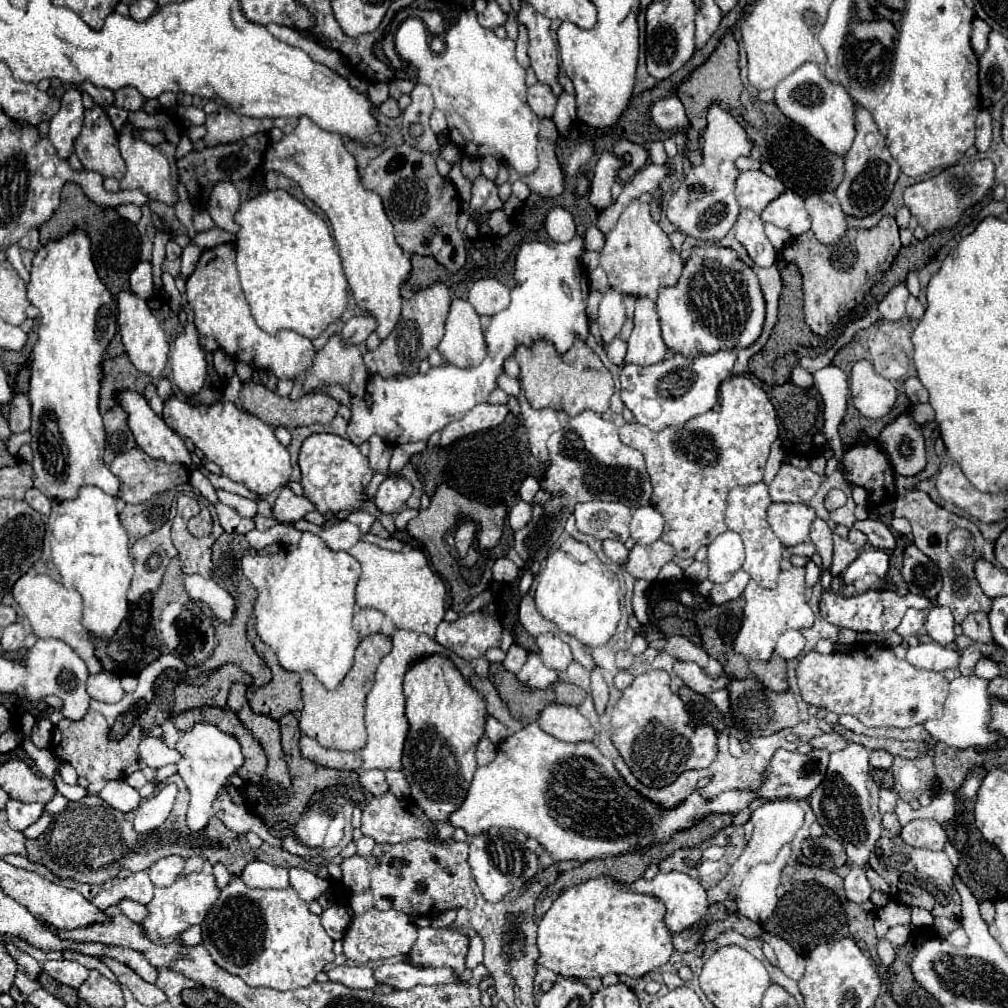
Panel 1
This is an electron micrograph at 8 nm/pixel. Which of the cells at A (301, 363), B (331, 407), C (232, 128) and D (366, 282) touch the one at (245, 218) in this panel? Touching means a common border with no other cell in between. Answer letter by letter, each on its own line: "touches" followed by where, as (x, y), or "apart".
A: touches (249, 305)
B: apart
C: apart
D: touches (338, 256)

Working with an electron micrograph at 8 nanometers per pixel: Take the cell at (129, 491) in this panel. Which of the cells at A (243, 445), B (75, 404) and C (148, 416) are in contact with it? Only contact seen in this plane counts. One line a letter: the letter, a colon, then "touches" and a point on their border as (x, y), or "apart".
A: apart
B: touches (118, 478)
C: touches (161, 459)

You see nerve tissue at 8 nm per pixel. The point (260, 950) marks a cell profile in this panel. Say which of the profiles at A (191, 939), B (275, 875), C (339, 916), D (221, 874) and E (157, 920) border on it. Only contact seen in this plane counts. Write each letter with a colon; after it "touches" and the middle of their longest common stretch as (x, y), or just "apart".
A: touches (201, 933)
B: touches (259, 887)
C: touches (324, 929)
D: touches (227, 883)
E: touches (211, 907)

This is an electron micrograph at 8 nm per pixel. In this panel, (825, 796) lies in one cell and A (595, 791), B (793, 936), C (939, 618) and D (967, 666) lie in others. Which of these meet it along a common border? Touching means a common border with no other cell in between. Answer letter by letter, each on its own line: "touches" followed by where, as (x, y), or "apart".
A: touches (822, 778)
B: touches (846, 894)
C: apart
D: apart

